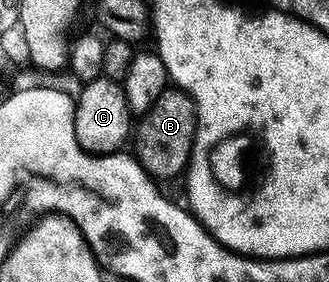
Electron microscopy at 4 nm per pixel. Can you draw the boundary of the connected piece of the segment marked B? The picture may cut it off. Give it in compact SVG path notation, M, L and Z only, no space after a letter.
M169 87L154 99L154 103L135 122L134 141L136 150L134 156L140 166L153 179L160 177L176 177L188 168L188 161L192 157L194 135L196 134L196 105L189 93L182 89Z

